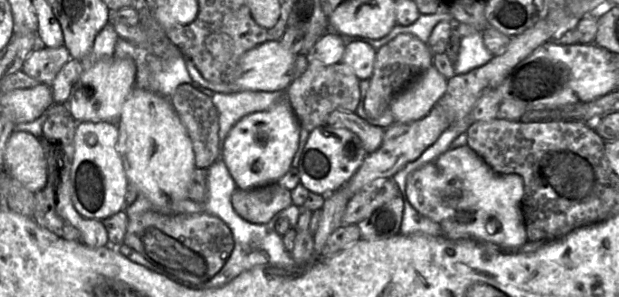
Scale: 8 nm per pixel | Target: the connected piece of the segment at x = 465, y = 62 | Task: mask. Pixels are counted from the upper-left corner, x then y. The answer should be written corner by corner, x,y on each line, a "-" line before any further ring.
476,32
460,39
460,49
457,60
453,63
456,75
485,65
494,57
484,45
483,33

